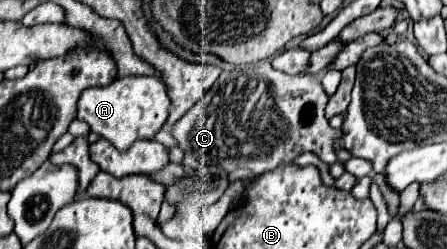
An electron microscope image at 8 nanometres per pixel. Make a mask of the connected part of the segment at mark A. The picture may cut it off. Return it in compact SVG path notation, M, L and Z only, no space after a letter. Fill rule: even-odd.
M156 76L116 78L108 86L86 88L78 100L78 120L86 122L92 132L108 140L114 148L126 150L136 140L150 140L168 118L170 98Z

